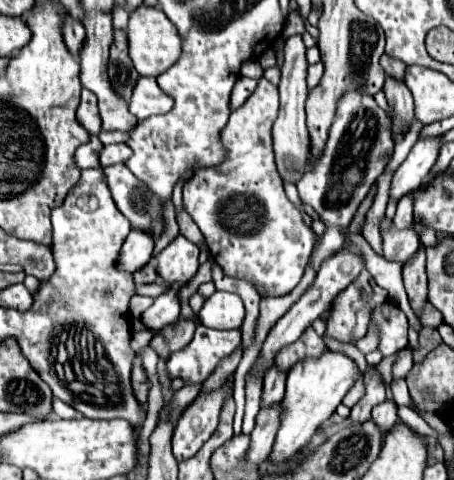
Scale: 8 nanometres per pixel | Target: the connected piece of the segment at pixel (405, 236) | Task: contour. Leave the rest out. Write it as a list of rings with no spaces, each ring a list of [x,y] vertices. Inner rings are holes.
[[[388,219],[382,221],[380,233],[384,237],[384,257],[388,261],[404,263],[404,261],[408,261],[416,253],[418,245],[420,245],[420,239],[418,239],[416,233],[396,231],[392,221],[388,221]]]

